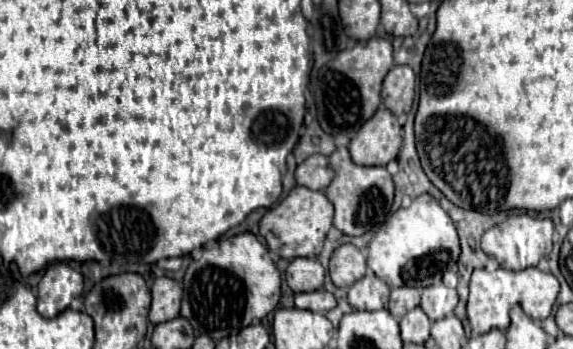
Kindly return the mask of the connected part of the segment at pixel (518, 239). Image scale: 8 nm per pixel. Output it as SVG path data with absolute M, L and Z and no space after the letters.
M527 212L511 215L506 222L492 226L482 236L482 250L494 256L498 264L506 270L524 270L528 266L538 266L540 258L552 250L554 224L550 218L539 218Z

